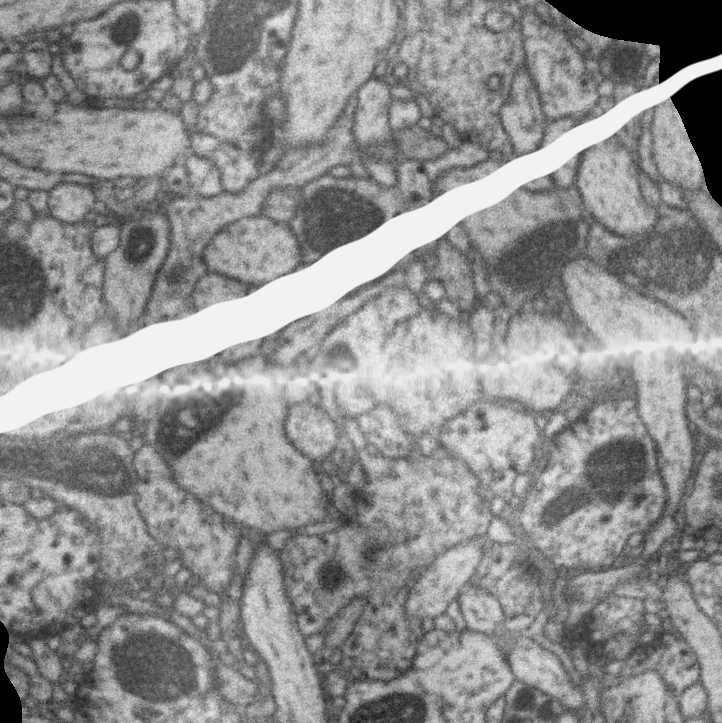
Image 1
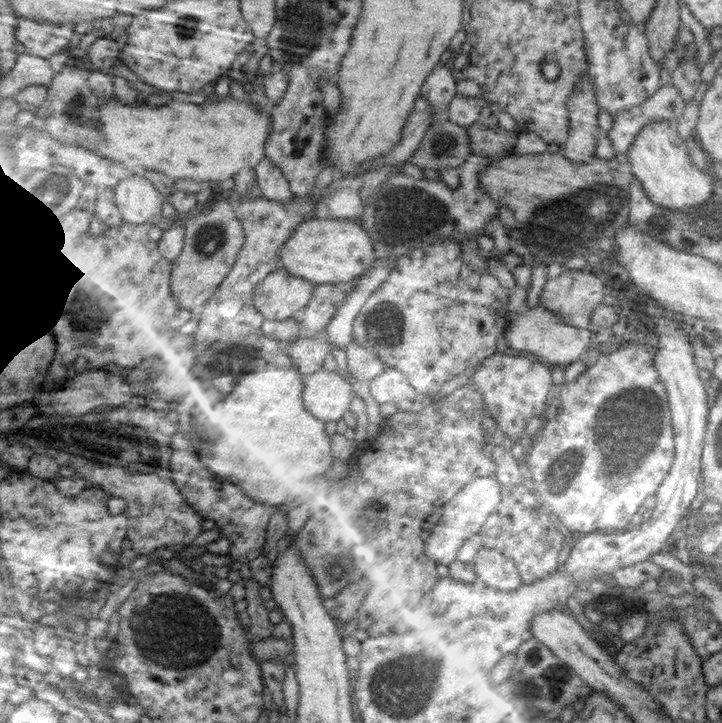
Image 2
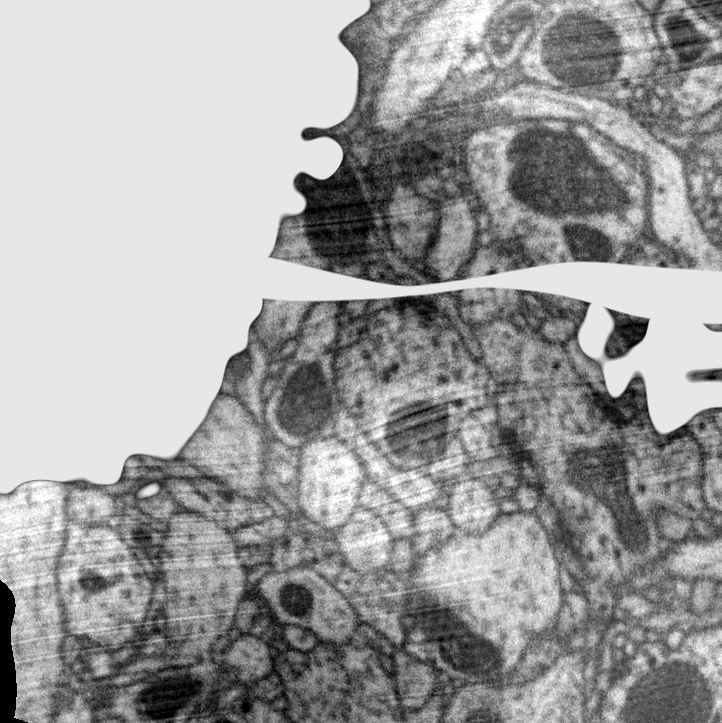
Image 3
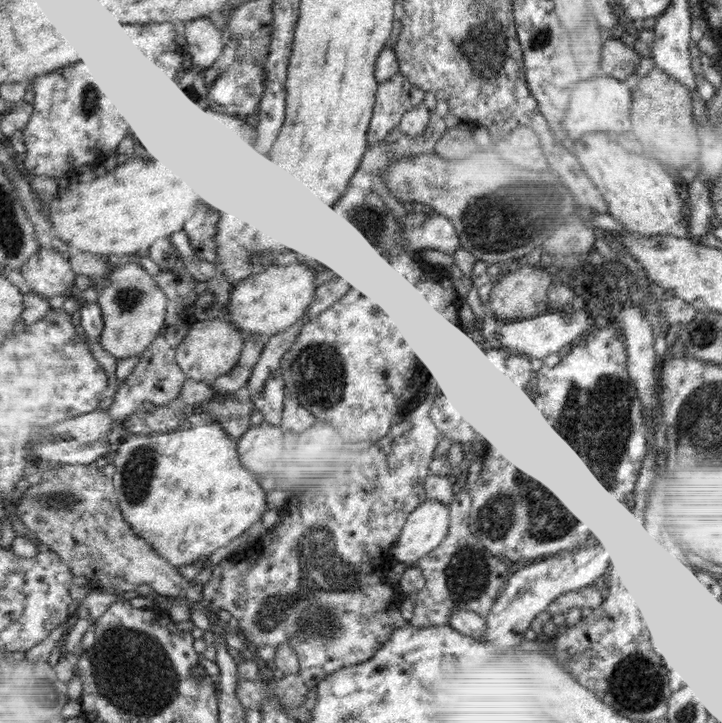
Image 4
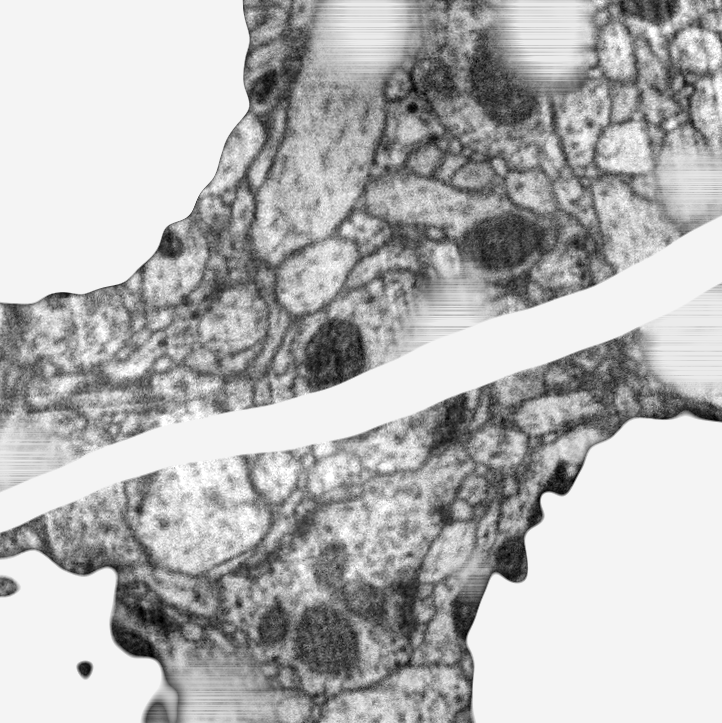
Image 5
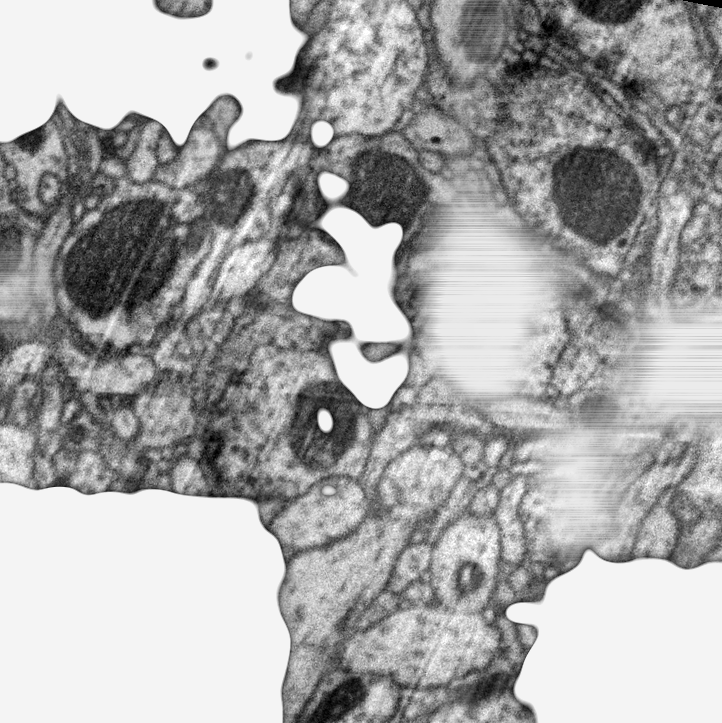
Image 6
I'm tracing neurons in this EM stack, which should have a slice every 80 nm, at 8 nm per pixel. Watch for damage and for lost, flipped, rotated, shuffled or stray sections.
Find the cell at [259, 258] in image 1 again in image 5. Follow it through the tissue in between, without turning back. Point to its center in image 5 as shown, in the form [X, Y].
[313, 278]

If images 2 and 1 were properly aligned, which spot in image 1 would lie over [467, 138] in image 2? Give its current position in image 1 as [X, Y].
[409, 145]

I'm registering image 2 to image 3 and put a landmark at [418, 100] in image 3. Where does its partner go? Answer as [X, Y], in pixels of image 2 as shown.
[672, 290]

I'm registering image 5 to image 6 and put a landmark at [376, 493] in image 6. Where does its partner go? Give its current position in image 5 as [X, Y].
[276, 304]

